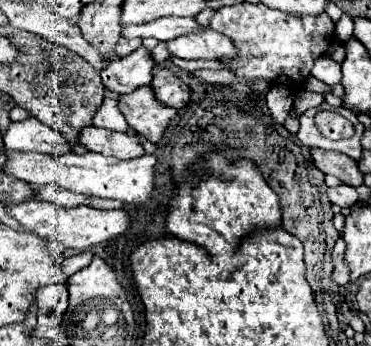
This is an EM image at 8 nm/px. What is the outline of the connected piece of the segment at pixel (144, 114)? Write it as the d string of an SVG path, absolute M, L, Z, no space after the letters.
M149 85L139 87L129 95L121 95L119 109L125 115L129 127L151 143L159 143L163 139L167 125L177 115L173 107L165 107L155 99L155 93Z

